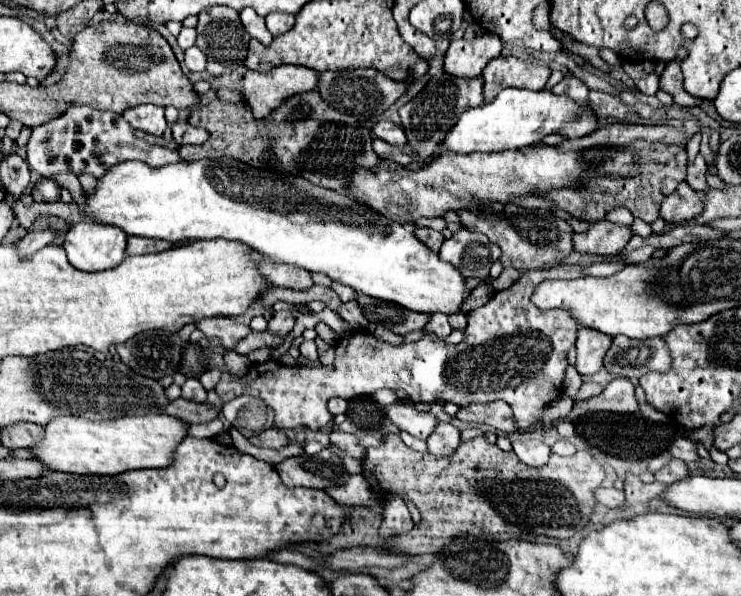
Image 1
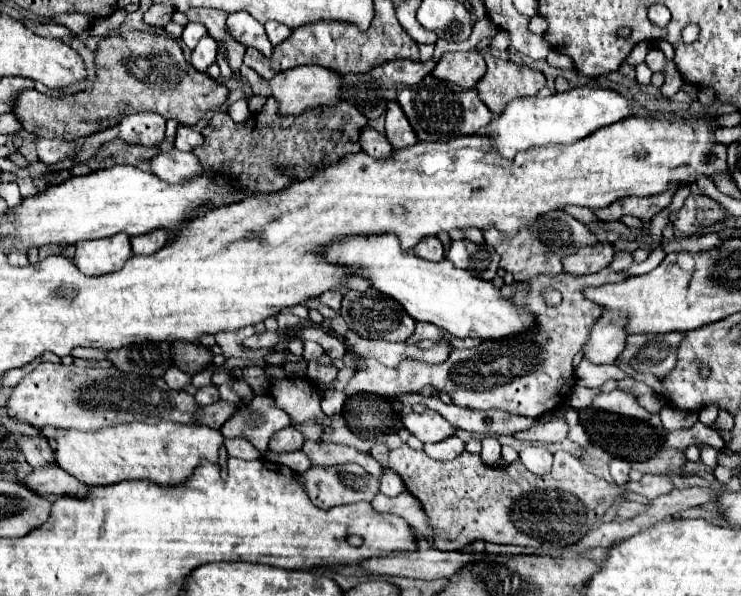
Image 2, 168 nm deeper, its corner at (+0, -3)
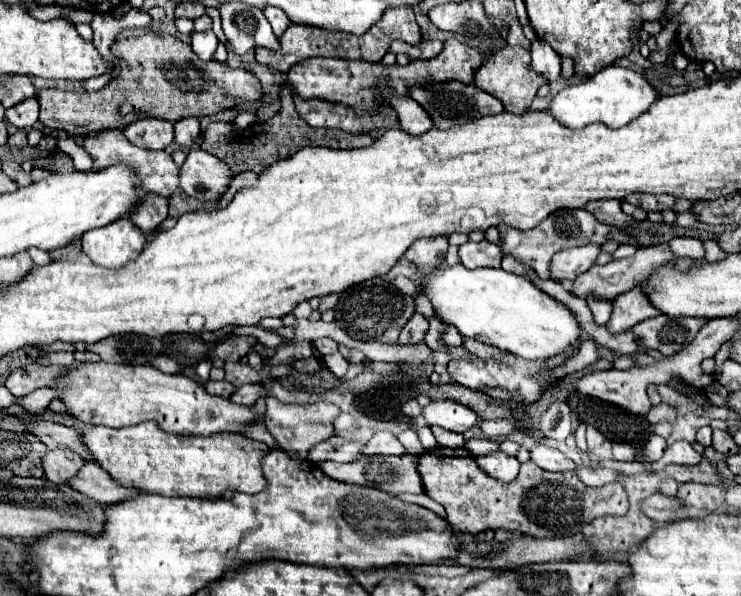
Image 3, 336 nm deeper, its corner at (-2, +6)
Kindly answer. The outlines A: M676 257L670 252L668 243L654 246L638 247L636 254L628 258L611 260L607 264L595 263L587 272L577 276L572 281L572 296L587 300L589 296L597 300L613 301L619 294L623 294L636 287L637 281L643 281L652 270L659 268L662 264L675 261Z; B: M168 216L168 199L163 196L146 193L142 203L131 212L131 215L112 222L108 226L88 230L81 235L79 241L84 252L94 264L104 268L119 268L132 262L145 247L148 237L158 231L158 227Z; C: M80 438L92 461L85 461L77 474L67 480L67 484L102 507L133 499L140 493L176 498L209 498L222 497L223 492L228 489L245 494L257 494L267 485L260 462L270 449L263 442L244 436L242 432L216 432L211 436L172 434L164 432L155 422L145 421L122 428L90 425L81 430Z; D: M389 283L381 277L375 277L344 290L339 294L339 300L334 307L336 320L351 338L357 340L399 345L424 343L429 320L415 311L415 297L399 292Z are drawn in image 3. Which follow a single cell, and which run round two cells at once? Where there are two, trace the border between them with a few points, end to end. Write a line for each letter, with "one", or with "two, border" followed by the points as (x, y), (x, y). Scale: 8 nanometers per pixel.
A: one
B: two, border (128, 217), (138, 227), (148, 236)
C: two, border (92, 461), (99, 465), (116, 483), (126, 487), (134, 487), (140, 492)
D: two, border (415, 311), (401, 328), (397, 339), (398, 342)

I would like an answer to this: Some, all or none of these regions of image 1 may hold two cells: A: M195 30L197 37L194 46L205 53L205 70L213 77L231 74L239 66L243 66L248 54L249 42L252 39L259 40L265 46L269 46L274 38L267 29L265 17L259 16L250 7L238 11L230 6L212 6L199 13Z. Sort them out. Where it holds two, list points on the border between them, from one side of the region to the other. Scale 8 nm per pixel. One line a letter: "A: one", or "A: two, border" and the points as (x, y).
A: two, border (239, 11), (242, 26), (252, 38)

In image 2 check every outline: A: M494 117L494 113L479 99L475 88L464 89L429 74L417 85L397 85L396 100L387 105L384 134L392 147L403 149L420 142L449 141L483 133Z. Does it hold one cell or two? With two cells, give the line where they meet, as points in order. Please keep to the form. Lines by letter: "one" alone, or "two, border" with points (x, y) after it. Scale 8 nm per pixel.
A: two, border (397, 100), (416, 137), (420, 141)

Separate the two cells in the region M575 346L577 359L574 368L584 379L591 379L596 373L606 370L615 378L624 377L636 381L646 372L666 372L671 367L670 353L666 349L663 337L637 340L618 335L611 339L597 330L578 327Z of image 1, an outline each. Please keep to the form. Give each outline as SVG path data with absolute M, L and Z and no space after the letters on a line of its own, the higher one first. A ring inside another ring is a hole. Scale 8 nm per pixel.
M578 327L574 368L582 378L591 379L603 371L603 358L611 341L611 337L606 337L606 334L598 333L597 330Z
M618 335L606 350L602 365L615 378L636 381L646 372L666 372L671 358L663 337L637 340Z

